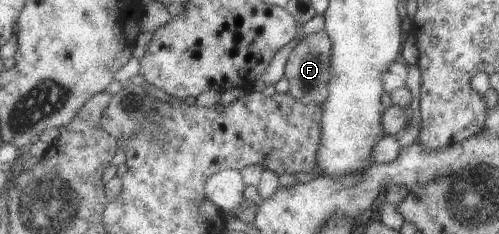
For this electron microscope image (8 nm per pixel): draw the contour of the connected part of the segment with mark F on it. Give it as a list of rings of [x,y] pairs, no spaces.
[[[326,29],[318,33],[309,33],[294,48],[286,65],[286,78],[290,82],[290,92],[306,104],[324,105],[331,95],[331,84],[335,72],[333,70],[334,39]]]

